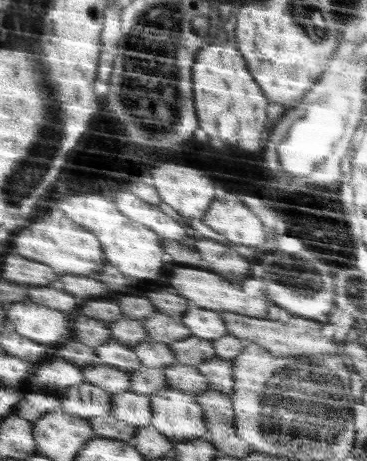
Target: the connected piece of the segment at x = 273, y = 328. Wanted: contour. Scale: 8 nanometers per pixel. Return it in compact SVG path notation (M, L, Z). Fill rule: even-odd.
M219 312L221 320L227 326L227 333L234 335L247 343L255 342L263 348L267 348L271 354L275 355L337 355L339 349L337 345L319 335L319 327L323 327L317 321L293 317L291 323L281 323L281 321L269 321L269 319L255 319L247 315L237 315L235 312Z

